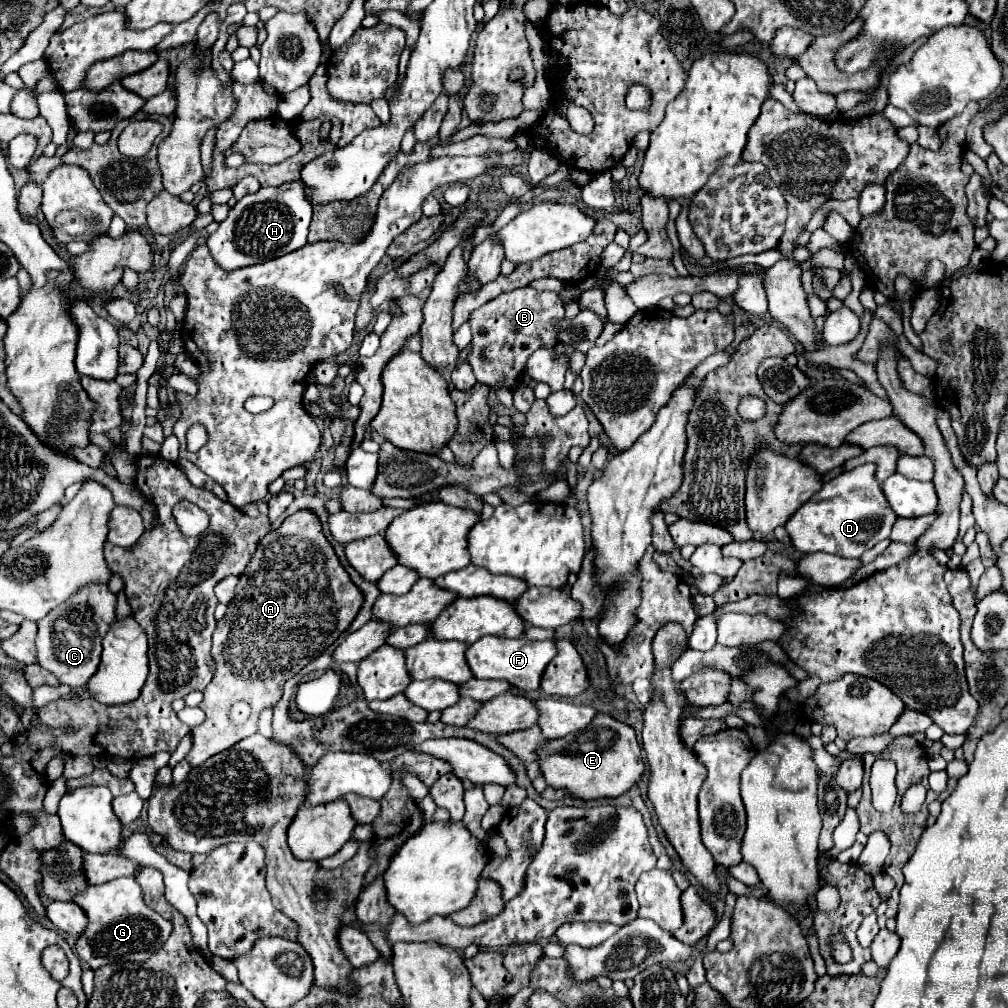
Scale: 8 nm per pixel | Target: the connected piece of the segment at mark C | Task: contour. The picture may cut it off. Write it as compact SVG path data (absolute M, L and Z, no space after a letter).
M92 584L82 588L70 600L54 608L44 620L38 622L38 636L36 636L36 650L38 650L38 664L52 672L60 684L68 686L82 686L88 678L98 670L100 652L102 652L102 638L106 636L108 628L116 622L114 616L116 596L104 584Z

